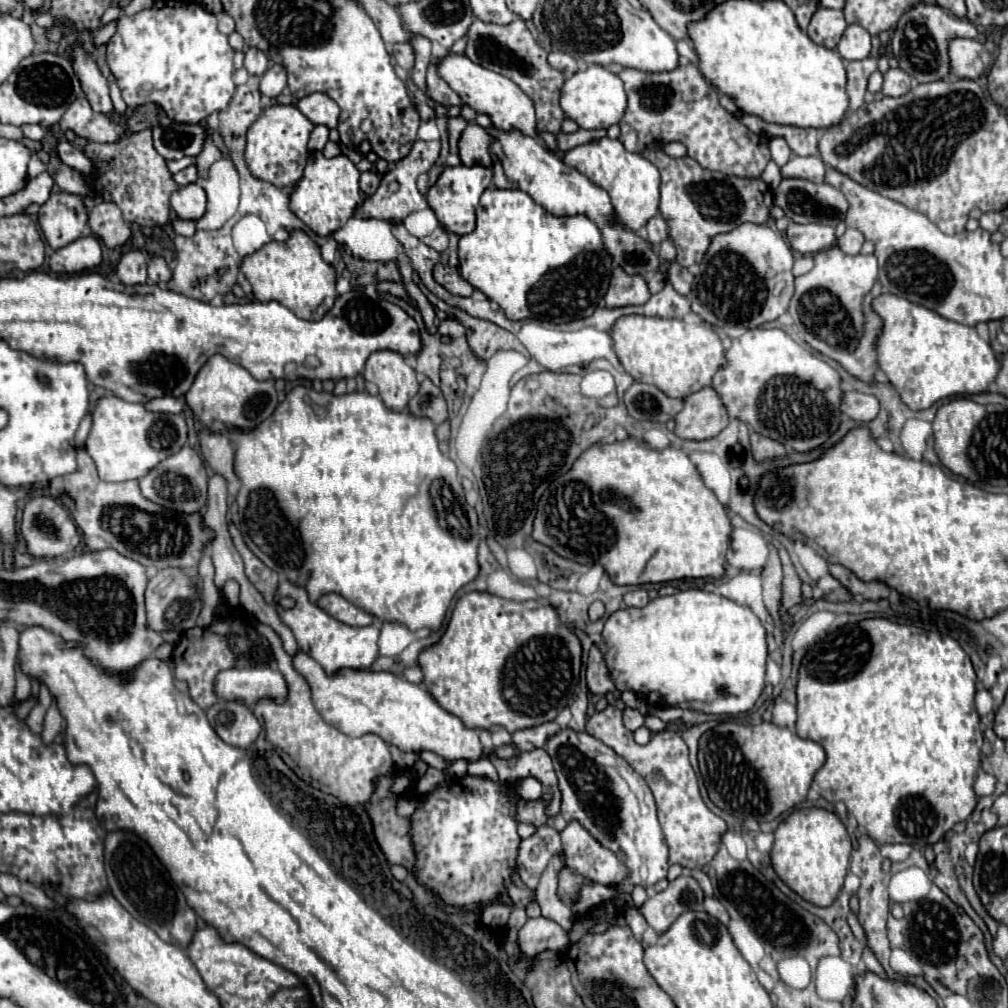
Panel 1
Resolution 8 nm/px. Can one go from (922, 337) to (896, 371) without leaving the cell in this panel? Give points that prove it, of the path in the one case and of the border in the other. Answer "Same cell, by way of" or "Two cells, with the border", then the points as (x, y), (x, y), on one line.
Same cell, by way of (898, 349)

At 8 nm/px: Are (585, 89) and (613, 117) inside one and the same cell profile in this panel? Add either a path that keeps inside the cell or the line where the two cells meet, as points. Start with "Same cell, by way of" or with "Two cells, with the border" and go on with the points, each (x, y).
Same cell, by way of (601, 110)

